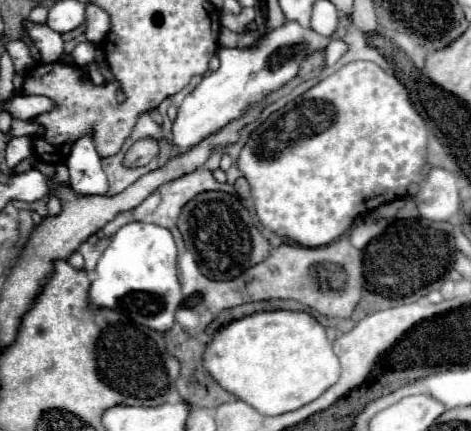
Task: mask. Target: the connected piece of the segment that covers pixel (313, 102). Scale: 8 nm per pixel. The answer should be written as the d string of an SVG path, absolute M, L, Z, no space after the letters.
M350 62L294 102L272 112L250 134L236 166L250 184L250 198L260 224L282 238L286 236L298 242L300 246L316 248L346 234L358 216L370 214L370 210L384 202L404 198L410 184L424 182L422 168L428 160L426 144L426 122L414 110L408 92L398 78L374 62Z

